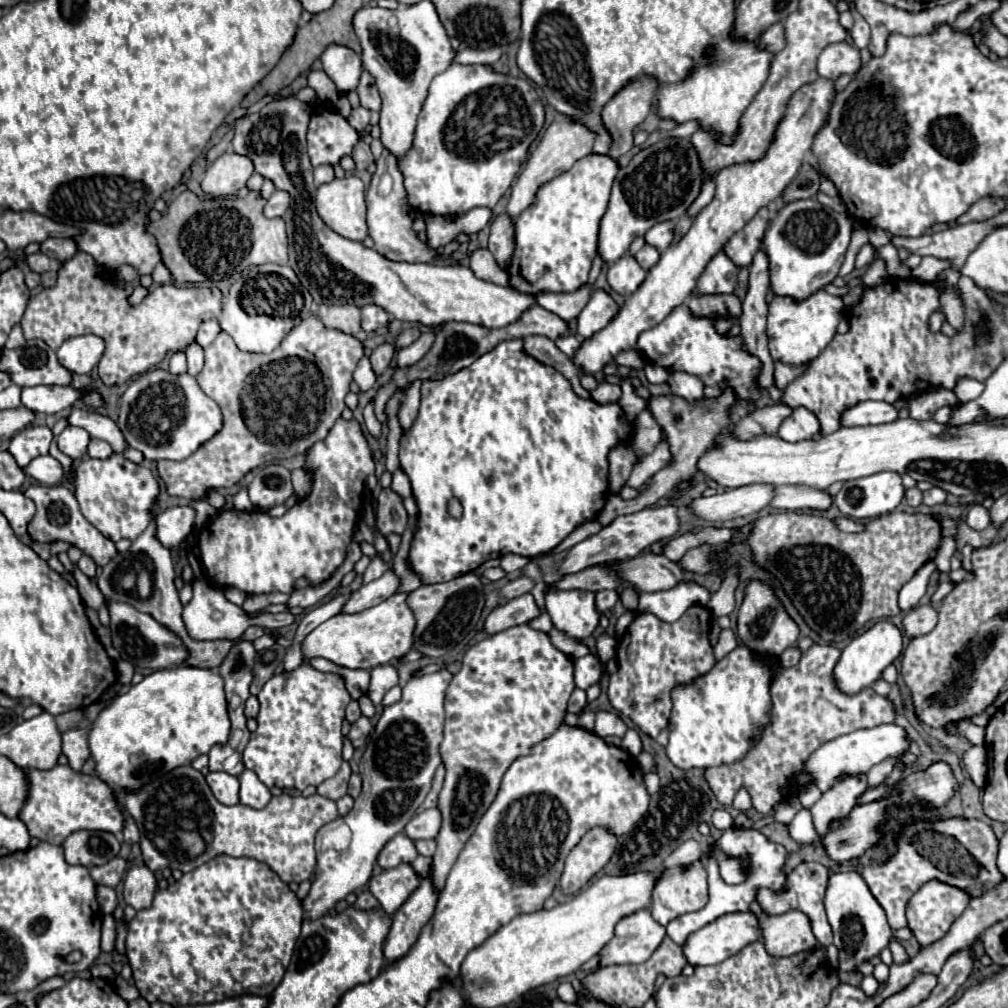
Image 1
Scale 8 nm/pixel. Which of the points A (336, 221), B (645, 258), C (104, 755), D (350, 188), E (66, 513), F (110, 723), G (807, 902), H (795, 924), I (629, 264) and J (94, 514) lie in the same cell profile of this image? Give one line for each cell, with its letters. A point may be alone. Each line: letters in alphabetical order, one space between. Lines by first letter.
A D
B
C F
E
G
H
I
J

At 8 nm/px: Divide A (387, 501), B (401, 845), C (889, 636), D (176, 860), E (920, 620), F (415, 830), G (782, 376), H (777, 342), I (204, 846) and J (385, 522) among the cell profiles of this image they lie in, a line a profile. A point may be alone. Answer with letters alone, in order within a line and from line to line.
A J
B
C
D I
E
F
G
H

